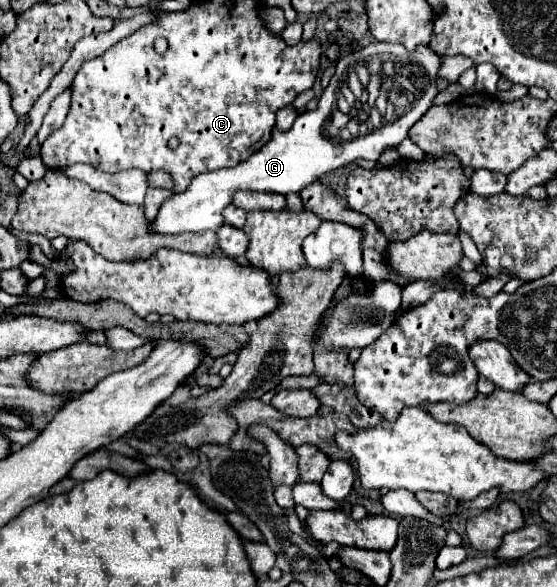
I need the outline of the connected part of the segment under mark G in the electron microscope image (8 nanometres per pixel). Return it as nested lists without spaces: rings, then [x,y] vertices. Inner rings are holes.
[[[374,41],[368,46],[362,48],[359,52],[349,53],[349,55],[341,55],[339,59],[337,59],[337,69],[335,69],[335,75],[331,77],[331,81],[329,81],[329,85],[327,85],[327,89],[323,91],[323,95],[319,99],[318,105],[316,109],[313,111],[305,111],[305,113],[301,113],[297,119],[295,119],[295,123],[293,123],[293,127],[289,129],[289,131],[279,131],[279,129],[273,129],[273,135],[271,135],[271,139],[269,139],[269,143],[265,145],[265,147],[261,147],[257,153],[253,153],[247,161],[243,161],[243,163],[239,163],[237,167],[231,167],[231,169],[217,169],[217,171],[213,171],[213,173],[205,173],[205,175],[201,175],[201,177],[195,177],[193,181],[191,181],[191,185],[185,189],[185,191],[181,191],[181,193],[173,193],[169,199],[165,199],[163,201],[163,205],[159,207],[159,211],[157,211],[157,215],[155,215],[155,219],[153,221],[149,221],[149,231],[151,233],[161,233],[161,235],[175,235],[175,233],[183,233],[183,231],[207,231],[207,229],[211,229],[211,231],[217,231],[221,225],[223,225],[223,217],[221,217],[221,209],[225,209],[229,203],[231,203],[231,197],[233,197],[233,193],[235,191],[241,191],[241,189],[249,189],[249,191],[273,191],[273,193],[281,193],[281,195],[287,195],[287,193],[299,193],[301,189],[305,189],[307,185],[311,185],[313,181],[317,181],[321,175],[325,175],[325,173],[329,173],[329,171],[333,171],[333,169],[337,169],[337,167],[343,167],[343,165],[349,165],[349,163],[353,163],[353,161],[357,161],[357,159],[373,159],[373,161],[377,161],[379,157],[381,157],[381,153],[385,153],[387,149],[393,149],[393,147],[397,147],[405,137],[407,137],[407,131],[411,129],[411,125],[415,125],[423,115],[425,115],[425,111],[433,105],[433,99],[435,99],[435,95],[439,93],[439,89],[437,89],[437,73],[439,73],[439,67],[441,67],[441,57],[437,55],[437,53],[433,53],[429,47],[425,47],[425,45],[417,45],[417,49],[415,49],[415,53],[413,53],[413,61],[419,65],[419,67],[423,67],[423,71],[425,71],[425,83],[423,83],[423,93],[419,93],[417,97],[415,97],[415,101],[413,101],[413,105],[411,105],[411,109],[405,113],[405,115],[401,115],[399,119],[395,119],[395,121],[381,121],[381,125],[379,127],[367,127],[363,121],[357,121],[357,119],[353,119],[353,121],[349,121],[345,127],[333,127],[333,119],[331,119],[331,115],[333,115],[333,109],[335,109],[336,97],[337,97],[337,89],[341,89],[341,79],[345,77],[345,73],[349,71],[349,67],[355,63],[355,61],[359,59],[367,59],[371,55],[377,55],[381,53],[381,51],[391,51],[391,49],[395,49],[395,47],[399,47],[401,45],[401,49],[405,49],[402,44],[399,43],[391,43],[391,42],[378,42]]]

